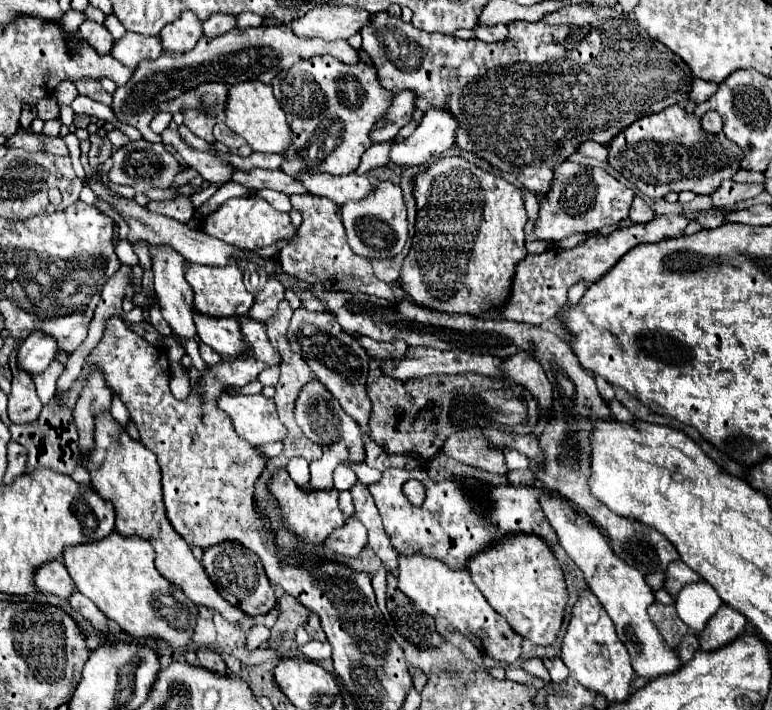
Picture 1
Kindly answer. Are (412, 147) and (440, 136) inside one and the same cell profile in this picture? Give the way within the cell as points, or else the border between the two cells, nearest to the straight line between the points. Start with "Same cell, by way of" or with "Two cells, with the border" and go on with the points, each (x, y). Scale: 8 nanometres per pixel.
Same cell, by way of (426, 145)

